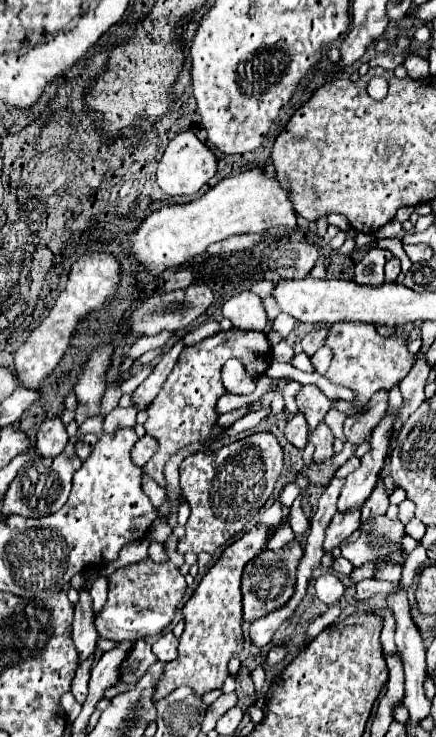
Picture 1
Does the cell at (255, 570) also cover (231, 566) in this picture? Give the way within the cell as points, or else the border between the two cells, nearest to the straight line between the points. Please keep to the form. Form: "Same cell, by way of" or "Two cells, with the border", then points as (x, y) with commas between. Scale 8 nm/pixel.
Two cells, with the border (243, 621), (243, 603), (241, 592), (242, 573), (243, 570), (246, 568), (248, 561), (254, 560), (254, 557), (257, 557), (266, 548)

